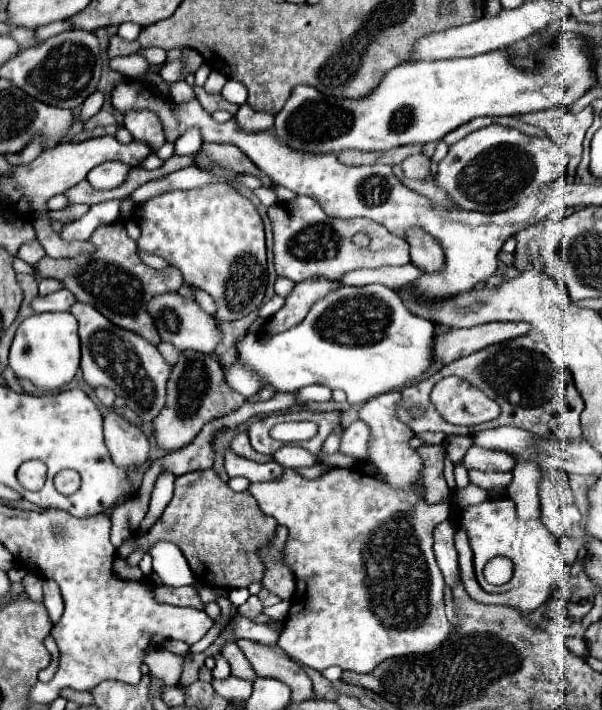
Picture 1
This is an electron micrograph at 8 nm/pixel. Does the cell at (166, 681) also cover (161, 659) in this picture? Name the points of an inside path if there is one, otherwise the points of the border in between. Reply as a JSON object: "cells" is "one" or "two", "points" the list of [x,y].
{"cells":"one","points":[[169,670]]}

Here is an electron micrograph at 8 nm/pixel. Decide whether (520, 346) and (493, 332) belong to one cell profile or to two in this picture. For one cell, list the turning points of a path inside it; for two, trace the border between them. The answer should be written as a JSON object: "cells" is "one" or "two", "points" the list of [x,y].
{"cells":"two","points":[[449,364],[461,357],[466,357],[471,353],[486,349],[489,345],[501,344],[503,341],[525,336],[529,332]]}

